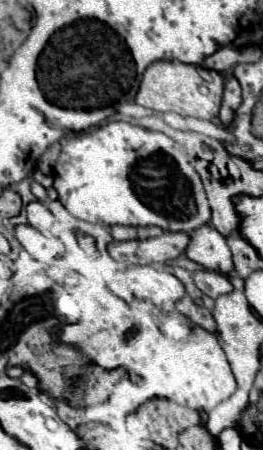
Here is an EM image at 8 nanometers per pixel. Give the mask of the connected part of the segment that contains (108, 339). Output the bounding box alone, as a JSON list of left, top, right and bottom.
[57,302,233,428]

